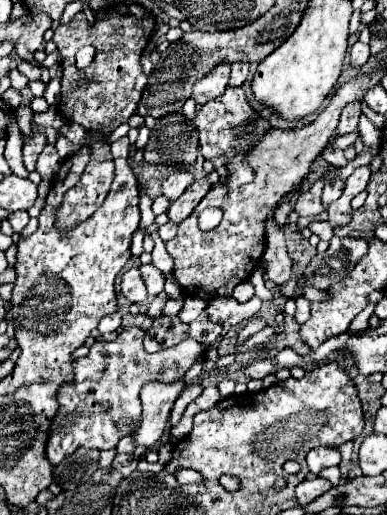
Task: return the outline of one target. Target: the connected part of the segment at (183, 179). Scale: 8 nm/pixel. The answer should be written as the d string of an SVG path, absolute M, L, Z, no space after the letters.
M176 170L174 174L170 174L164 182L162 182L162 194L170 200L170 202L174 202L174 200L178 200L182 194L184 194L184 190L190 186L194 182L194 178L192 178L192 174L188 172L188 170Z

